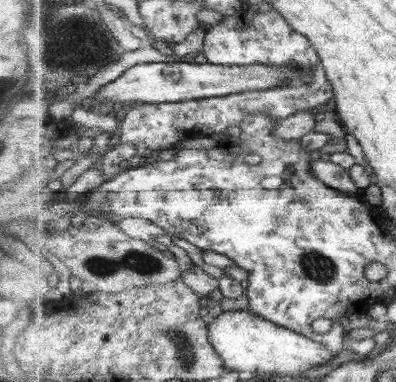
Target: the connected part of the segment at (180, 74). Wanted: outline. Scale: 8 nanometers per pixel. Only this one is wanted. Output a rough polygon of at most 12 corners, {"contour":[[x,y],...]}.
{"contour":[[135,64],[95,105],[181,103],[299,84],[300,66]]}

